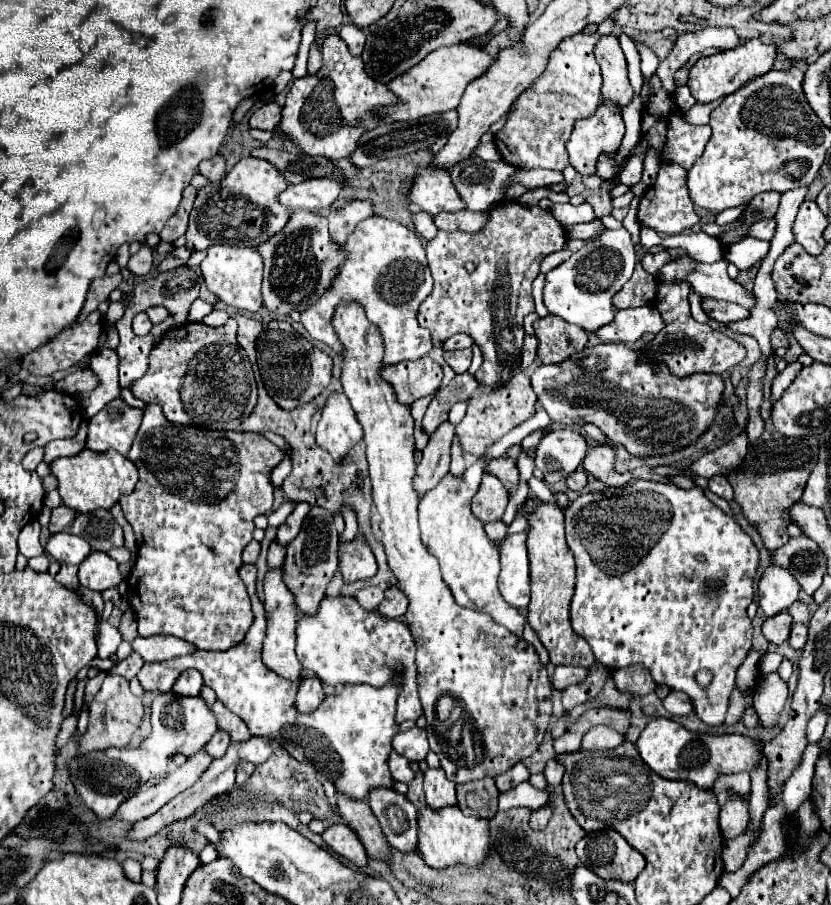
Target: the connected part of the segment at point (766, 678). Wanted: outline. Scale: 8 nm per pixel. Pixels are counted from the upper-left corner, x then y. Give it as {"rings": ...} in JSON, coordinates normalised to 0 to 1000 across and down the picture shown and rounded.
{"rings":[[[936,743],[917,745],[912,751],[912,762],[907,767],[907,785],[919,802],[934,800],[946,771],[948,771],[948,758],[936,747]]]}

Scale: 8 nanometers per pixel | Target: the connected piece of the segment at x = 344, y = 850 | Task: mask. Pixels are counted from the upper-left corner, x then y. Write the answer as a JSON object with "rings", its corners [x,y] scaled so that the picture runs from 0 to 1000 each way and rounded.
{"rings":[[[407,910],[407,913],[397,913],[387,919],[387,928],[409,946],[419,948],[424,955],[428,955],[431,959],[438,959],[443,955],[443,946],[440,939],[433,930],[433,926],[428,924],[428,919],[424,919],[424,915]]]}

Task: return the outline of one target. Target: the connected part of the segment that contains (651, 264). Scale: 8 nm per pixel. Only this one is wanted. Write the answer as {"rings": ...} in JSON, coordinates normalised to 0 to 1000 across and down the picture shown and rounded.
{"rings":[[[799,276],[799,278],[792,278],[792,281],[777,281],[777,283],[773,285],[773,294],[775,294],[775,298],[777,298],[780,303],[789,305],[792,298],[794,298],[801,290],[806,290],[806,287],[809,287],[806,281]]]}

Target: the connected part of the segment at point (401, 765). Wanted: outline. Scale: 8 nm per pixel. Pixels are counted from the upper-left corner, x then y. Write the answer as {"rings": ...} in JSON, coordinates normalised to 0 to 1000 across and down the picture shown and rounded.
{"rings":[[[477,829],[469,833],[469,855],[474,862],[489,864],[489,866],[493,866],[493,862],[498,860],[498,853],[493,851],[491,840],[484,833],[479,833]]]}

